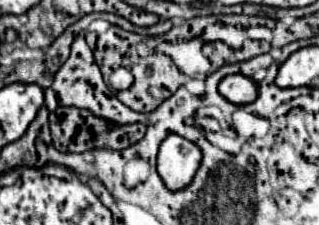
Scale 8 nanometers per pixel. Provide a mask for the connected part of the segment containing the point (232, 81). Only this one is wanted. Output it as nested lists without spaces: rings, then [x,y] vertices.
[[[229,74],[219,82],[219,92],[233,104],[249,104],[257,98],[257,86],[243,74]]]

